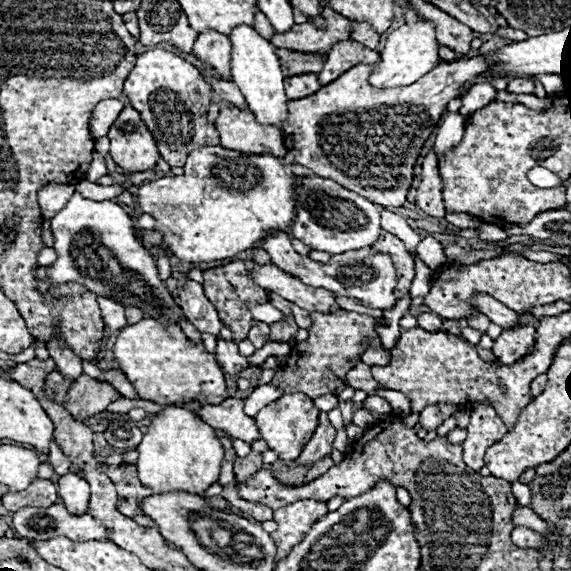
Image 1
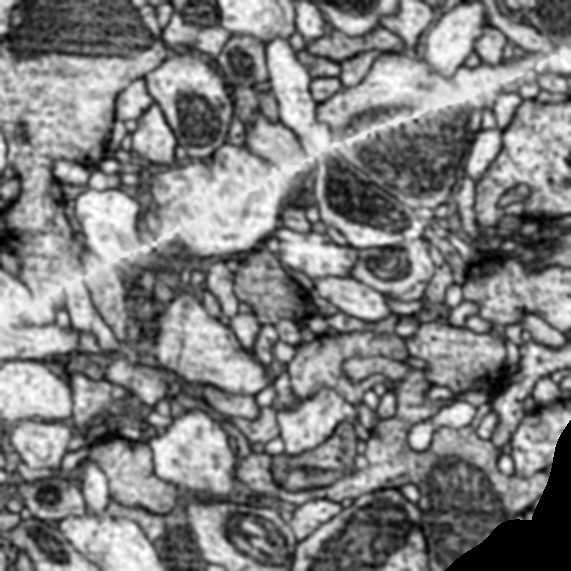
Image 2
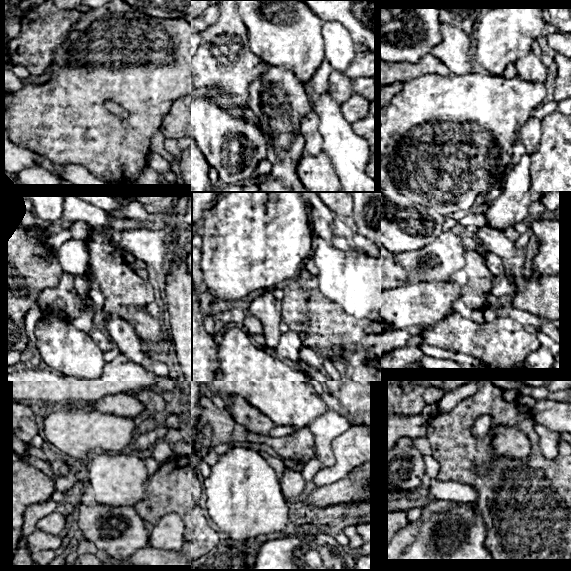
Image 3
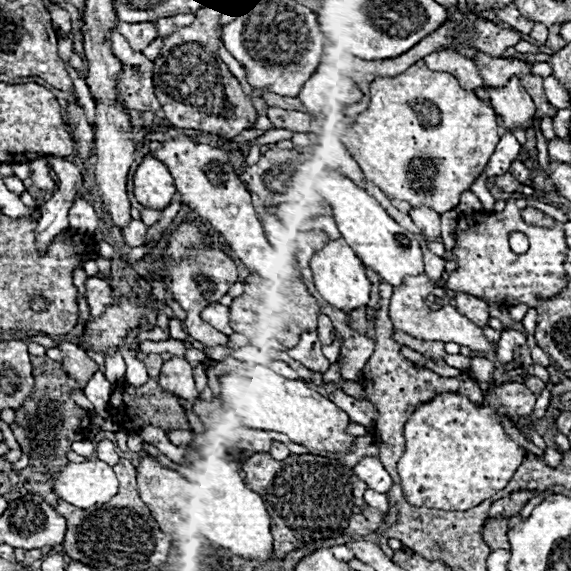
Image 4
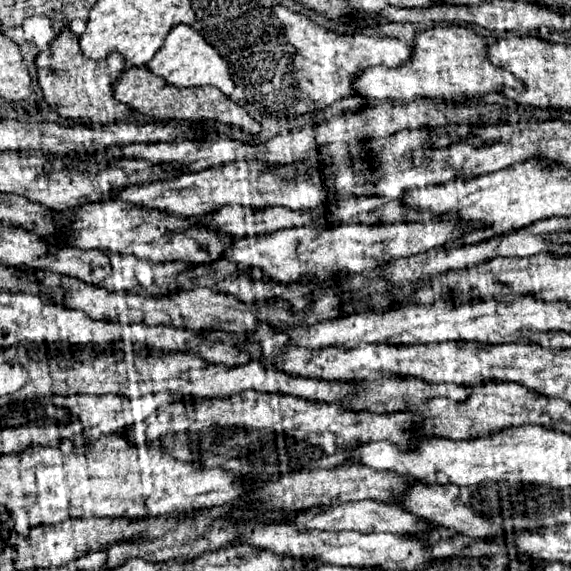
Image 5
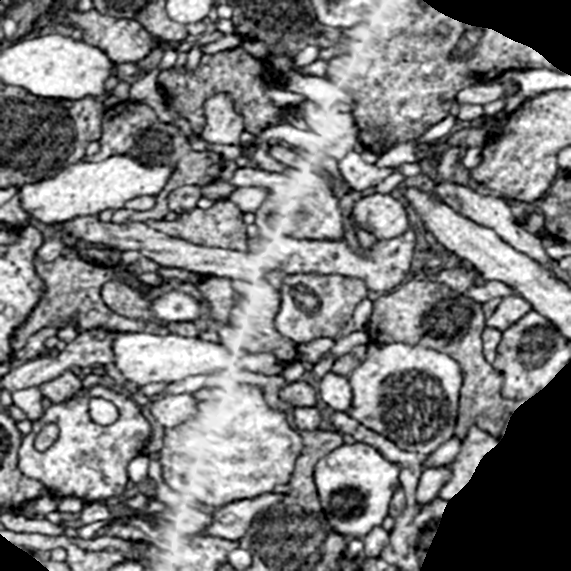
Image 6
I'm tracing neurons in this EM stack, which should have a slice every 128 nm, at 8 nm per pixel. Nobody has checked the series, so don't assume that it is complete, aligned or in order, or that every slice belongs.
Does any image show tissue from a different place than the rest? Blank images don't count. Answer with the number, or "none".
5

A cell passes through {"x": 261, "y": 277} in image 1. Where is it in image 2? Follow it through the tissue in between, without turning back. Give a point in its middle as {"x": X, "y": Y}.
{"x": 354, "y": 297}

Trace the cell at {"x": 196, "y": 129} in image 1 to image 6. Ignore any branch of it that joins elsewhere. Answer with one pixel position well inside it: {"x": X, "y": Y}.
{"x": 386, "y": 263}

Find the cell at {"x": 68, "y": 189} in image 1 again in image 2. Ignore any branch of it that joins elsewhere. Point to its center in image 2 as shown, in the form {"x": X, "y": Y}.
{"x": 71, "y": 173}

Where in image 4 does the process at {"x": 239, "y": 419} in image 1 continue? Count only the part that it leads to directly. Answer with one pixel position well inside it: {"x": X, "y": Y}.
{"x": 177, "y": 377}

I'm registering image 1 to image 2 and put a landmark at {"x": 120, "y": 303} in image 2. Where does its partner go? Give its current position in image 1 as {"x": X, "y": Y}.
{"x": 94, "y": 321}

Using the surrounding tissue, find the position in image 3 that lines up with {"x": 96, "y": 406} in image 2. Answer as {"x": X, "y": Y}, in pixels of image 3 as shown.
{"x": 162, "y": 439}

